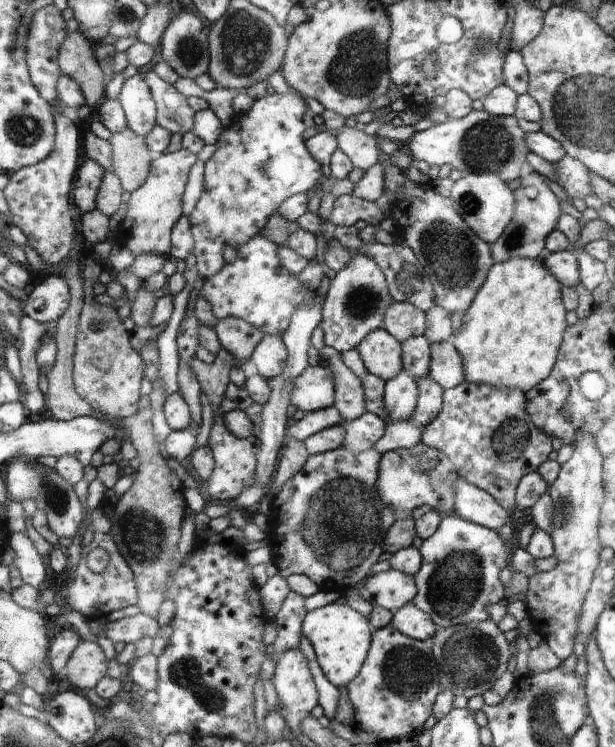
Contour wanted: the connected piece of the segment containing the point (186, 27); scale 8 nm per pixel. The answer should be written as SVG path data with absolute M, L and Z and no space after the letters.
M188 9L171 19L159 44L162 60L168 62L178 76L196 80L211 64L208 36L202 30L204 24Z

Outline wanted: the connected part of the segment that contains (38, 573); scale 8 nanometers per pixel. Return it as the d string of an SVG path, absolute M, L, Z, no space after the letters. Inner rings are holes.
M27 531L14 533L11 544L17 554L15 562L21 571L22 583L42 589L48 570L30 534Z

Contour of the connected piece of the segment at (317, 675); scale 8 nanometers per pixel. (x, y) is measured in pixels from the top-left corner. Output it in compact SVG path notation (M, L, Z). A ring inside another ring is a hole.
M304 635L300 636L299 649L303 651L307 657L314 684L316 684L316 688L318 688L318 698L320 698L320 706L324 709L324 716L330 721L334 720L336 708L338 708L338 700L340 700L338 687L334 686L327 679L327 676L324 676L324 673L318 664L312 643Z

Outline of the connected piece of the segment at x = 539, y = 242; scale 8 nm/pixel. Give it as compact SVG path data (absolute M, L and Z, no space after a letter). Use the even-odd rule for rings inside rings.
M530 172L524 178L520 177L520 186L516 189L515 217L511 224L504 229L498 241L491 245L491 253L494 262L501 263L510 258L540 258L540 254L546 246L548 234L552 233L558 226L560 214L560 199L550 191L546 180L536 172Z

